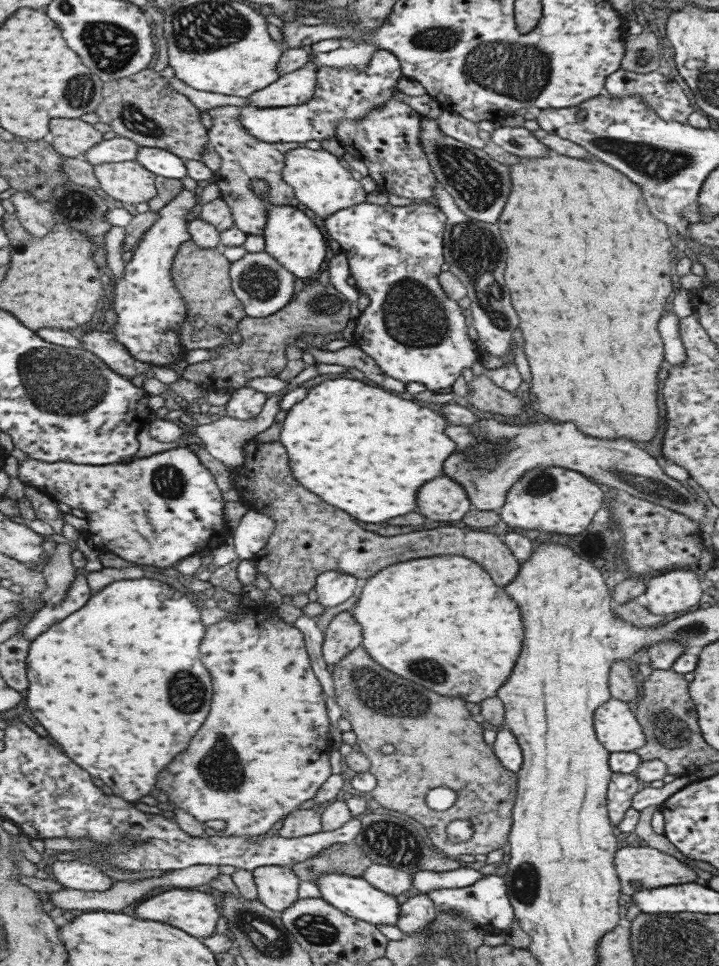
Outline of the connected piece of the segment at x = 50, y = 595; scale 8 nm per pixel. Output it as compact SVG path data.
M56 543L56 551L41 567L48 582L48 587L42 594L45 606L62 603L68 595L72 582L80 574L80 570L71 564L71 552L70 544Z

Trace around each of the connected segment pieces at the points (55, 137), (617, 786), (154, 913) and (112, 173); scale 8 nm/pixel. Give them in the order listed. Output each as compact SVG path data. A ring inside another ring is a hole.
M53 119L51 122L52 145L65 157L79 158L103 142L103 132L81 119Z
M612 773L607 783L606 811L613 826L623 818L624 810L631 808L631 800L639 790L639 779L633 774Z
M168 888L141 901L137 904L134 912L137 914L137 917L143 920L157 920L157 922L163 922L163 924L171 924L178 929L181 928L181 930L189 932L189 936L204 940L215 932L215 922L220 916L218 906L219 903L211 895L199 892L194 888Z
M139 161L97 164L93 171L100 188L122 203L147 203L156 196L156 177Z

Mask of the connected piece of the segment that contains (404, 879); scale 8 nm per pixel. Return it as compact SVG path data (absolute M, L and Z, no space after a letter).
M375 863L367 865L367 868L362 872L362 877L369 884L373 885L373 888L385 894L392 894L393 896L409 890L411 875L411 872L403 872L390 866Z

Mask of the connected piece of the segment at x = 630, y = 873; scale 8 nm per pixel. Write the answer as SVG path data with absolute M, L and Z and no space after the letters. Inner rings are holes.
M626 846L614 852L613 866L620 882L620 893L632 896L641 889L657 888L674 884L693 883L697 875L676 858L657 849Z

